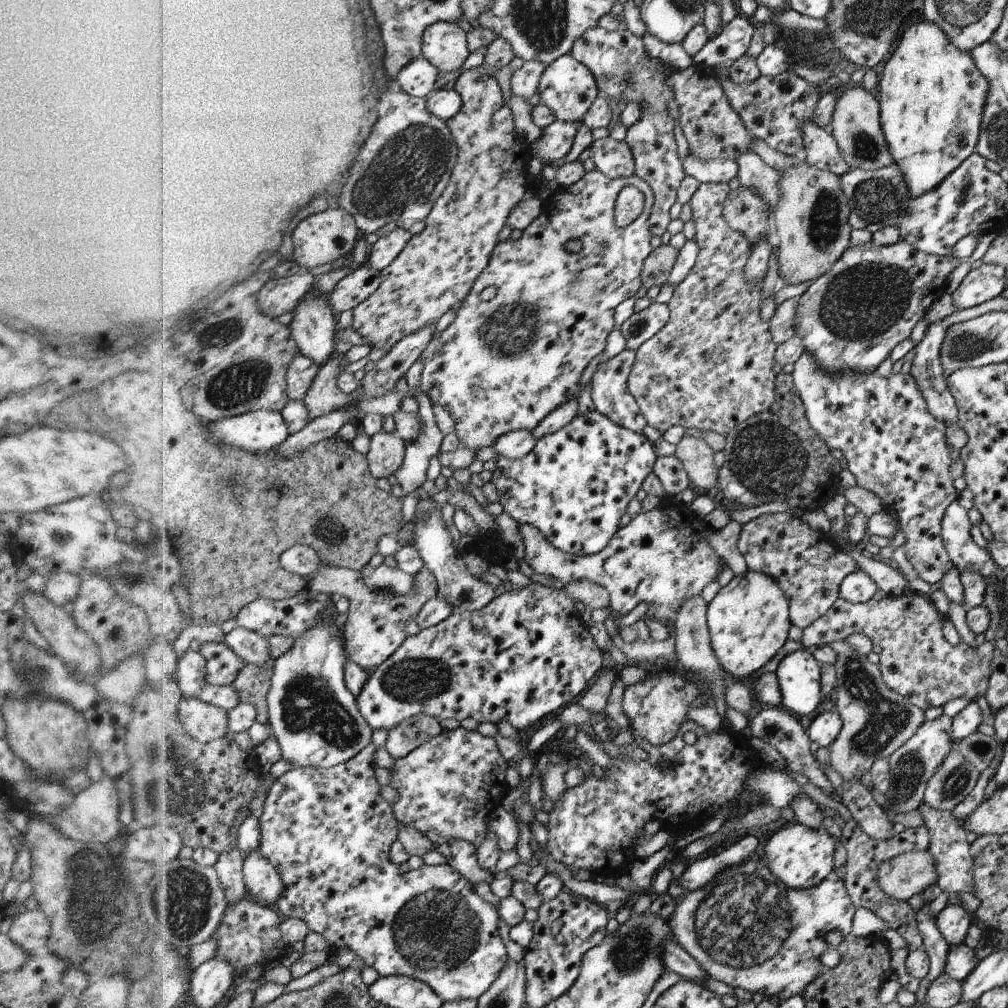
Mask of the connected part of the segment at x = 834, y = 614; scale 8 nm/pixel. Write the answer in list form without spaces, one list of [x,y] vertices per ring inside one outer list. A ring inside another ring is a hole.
[[[910,590],[898,597],[885,596],[881,600],[870,599],[865,603],[853,603],[839,596],[837,602],[830,607],[824,616],[803,629],[801,642],[804,647],[814,650],[818,646],[823,647],[836,641],[844,641],[852,632],[869,637],[873,644],[877,644],[882,650],[877,665],[886,686],[921,709],[927,709],[931,706],[934,708],[943,707],[950,699],[965,698],[970,702],[974,701],[975,698],[977,699],[978,696],[985,696],[989,687],[991,663],[996,651],[992,651],[990,644],[988,644],[990,652],[988,650],[982,652],[980,646],[973,647],[962,642],[957,645],[950,645],[942,634],[942,622],[944,621],[944,615],[936,609],[930,596],[921,596]]]

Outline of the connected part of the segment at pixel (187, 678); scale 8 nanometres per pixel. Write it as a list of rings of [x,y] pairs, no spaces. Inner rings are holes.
[[[182,648],[182,659],[179,662],[178,682],[184,696],[199,697],[210,684],[208,680],[207,660],[202,652]]]

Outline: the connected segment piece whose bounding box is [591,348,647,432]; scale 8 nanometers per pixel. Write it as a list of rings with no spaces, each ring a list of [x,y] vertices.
[[[628,348],[614,356],[612,359],[601,363],[597,366],[596,372],[591,378],[592,390],[591,397],[595,406],[595,410],[601,412],[604,416],[609,417],[614,424],[629,428],[634,432],[642,432],[644,426],[647,425],[645,416],[641,413],[640,407],[628,390],[627,380],[633,362],[635,361],[635,351]]]

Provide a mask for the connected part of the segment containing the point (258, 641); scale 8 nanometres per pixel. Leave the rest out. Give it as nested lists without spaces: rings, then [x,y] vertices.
[[[236,627],[227,635],[226,642],[247,662],[259,661],[263,667],[264,660],[273,660],[273,656],[270,655],[271,642],[268,638],[246,627]]]

